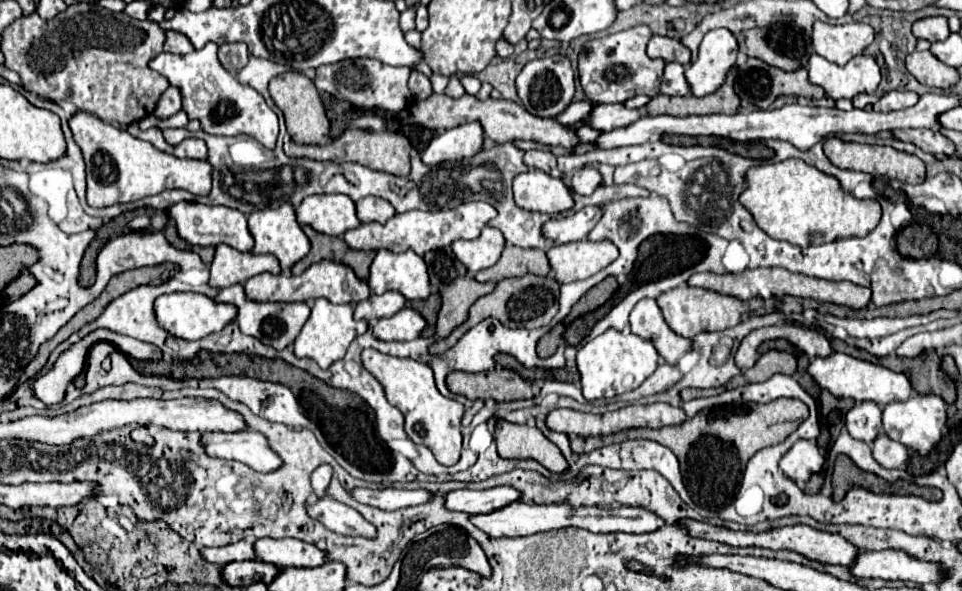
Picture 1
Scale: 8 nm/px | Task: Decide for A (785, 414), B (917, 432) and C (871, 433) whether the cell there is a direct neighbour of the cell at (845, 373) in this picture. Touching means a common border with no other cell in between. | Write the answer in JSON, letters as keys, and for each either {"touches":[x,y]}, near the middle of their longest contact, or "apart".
{"A":"apart","B":{"touches":[898,400]},"C":{"touches":[869,400]}}

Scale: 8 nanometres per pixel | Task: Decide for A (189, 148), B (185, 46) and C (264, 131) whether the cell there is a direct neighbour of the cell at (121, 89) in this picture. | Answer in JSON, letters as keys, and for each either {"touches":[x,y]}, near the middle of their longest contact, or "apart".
{"A":"apart","B":{"touches":[163,42]},"C":{"touches":[156,71]}}

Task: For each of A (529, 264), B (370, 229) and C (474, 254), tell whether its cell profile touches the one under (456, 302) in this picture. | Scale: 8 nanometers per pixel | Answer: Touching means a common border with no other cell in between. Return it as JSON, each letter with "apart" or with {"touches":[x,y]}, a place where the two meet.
{"A":{"touches":[482,282]},"B":{"touches":[435,249]},"C":{"touches":[460,261]}}

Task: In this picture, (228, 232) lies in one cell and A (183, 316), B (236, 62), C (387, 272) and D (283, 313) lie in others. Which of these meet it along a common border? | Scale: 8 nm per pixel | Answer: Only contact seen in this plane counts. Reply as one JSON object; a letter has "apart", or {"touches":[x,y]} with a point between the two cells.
{"A":"apart","B":"apart","C":"apart","D":"apart"}

